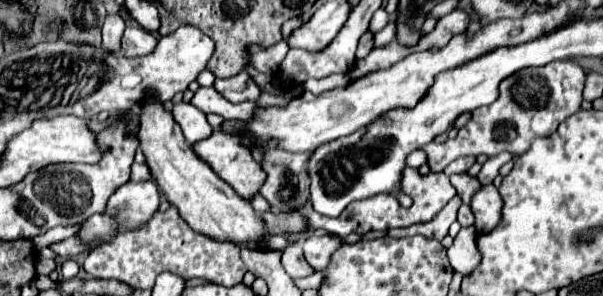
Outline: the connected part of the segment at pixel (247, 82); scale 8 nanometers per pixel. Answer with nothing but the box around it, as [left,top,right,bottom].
[214,71,260,103]

